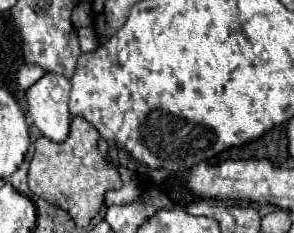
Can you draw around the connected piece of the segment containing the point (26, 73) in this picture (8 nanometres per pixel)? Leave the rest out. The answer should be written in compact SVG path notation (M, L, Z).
M24 64L18 70L18 76L16 76L18 88L20 90L28 90L36 80L40 80L40 76L44 76L44 70L40 66L36 66L36 64Z

